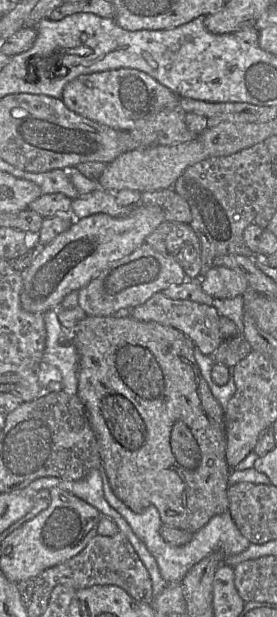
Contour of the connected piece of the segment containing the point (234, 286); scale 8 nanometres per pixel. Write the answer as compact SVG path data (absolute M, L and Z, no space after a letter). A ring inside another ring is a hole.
M213 266L200 283L205 293L218 299L242 296L249 287L244 276L225 266Z

